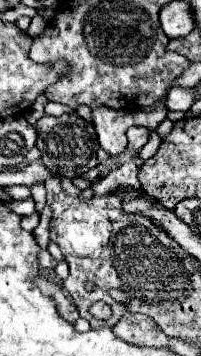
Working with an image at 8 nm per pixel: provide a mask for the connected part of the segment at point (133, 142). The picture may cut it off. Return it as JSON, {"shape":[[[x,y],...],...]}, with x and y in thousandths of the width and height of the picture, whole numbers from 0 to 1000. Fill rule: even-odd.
{"shape":[[[647,357],[637,362],[637,413],[647,424],[697,424],[716,413],[716,402],[736,396],[736,362],[726,357]]]}

